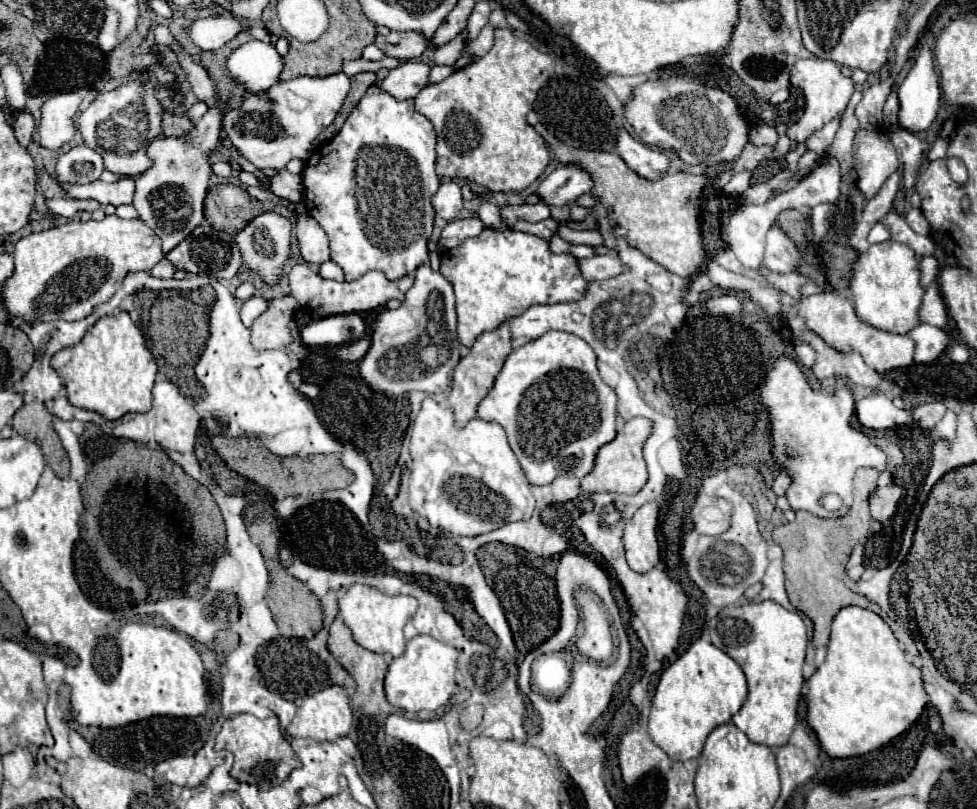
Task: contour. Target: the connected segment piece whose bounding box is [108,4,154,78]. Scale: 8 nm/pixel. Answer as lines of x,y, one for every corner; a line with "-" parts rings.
146,4
140,6
140,18
138,18
138,26
134,30
134,34
122,42
122,46
116,46
110,54
108,66
110,66
110,76
112,78
124,78
130,76
132,72
138,72
146,66
150,66
150,62
154,62
154,54
142,54
142,56
134,56
134,50
144,42
148,30
152,26
152,18
150,18
150,8

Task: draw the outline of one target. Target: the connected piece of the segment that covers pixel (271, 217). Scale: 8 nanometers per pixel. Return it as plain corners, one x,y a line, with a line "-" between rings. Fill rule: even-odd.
262,212
254,220
250,220
244,230
236,234
236,244
248,268
256,272
268,286
276,286
282,264
290,256
290,220
286,220
276,212

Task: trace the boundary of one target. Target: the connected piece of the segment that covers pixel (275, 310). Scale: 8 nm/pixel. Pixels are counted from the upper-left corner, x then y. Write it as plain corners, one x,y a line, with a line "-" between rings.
292,296
269,301
268,308
252,324
252,342
256,350
286,348
292,342
289,323
299,305

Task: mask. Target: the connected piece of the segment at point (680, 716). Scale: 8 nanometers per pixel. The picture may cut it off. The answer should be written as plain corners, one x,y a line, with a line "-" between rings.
698,638
676,662
672,662
660,676
652,698
652,710
648,720
648,734
656,746
660,746
674,760
690,760
698,758
708,734
720,726
732,722
732,716
742,708
748,696
746,678
742,668
720,648
716,648
708,638

